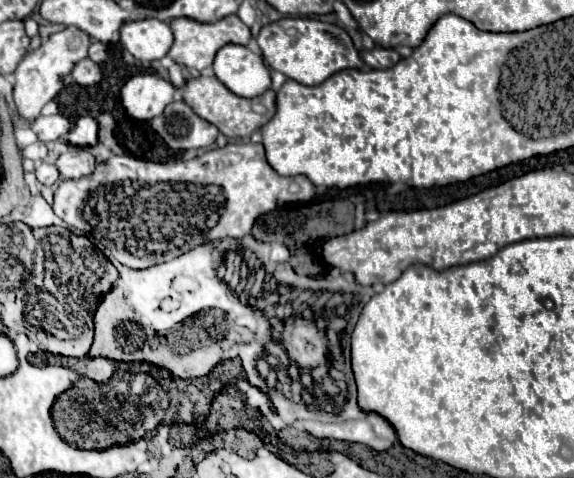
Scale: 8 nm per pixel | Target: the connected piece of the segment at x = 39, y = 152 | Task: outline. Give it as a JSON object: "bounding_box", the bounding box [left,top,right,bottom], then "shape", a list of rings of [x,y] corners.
{"bounding_box":[22,141,46,159],"shape":[[[36,141],[34,145],[26,147],[22,153],[24,153],[24,157],[30,157],[30,159],[44,159],[46,157],[46,147],[44,147],[44,143]]]}

